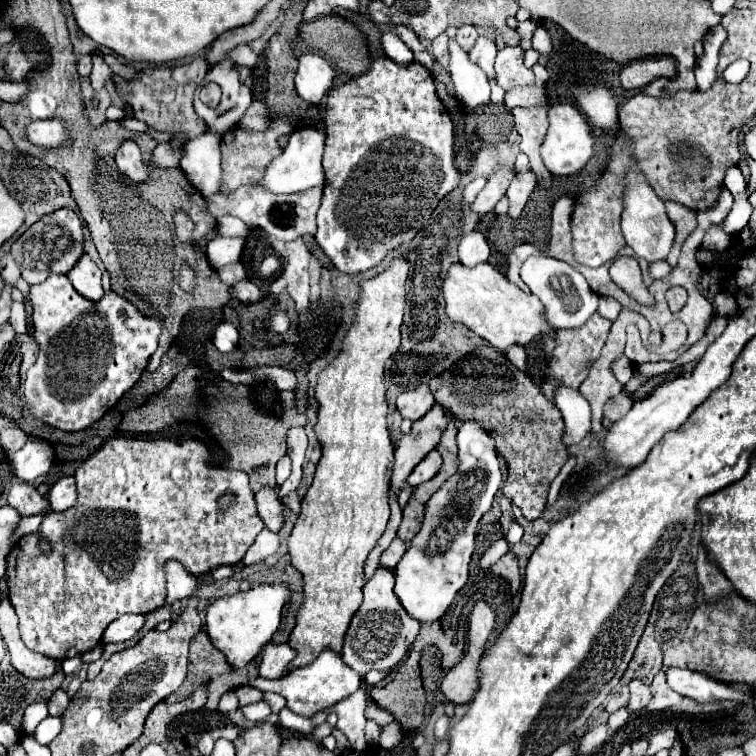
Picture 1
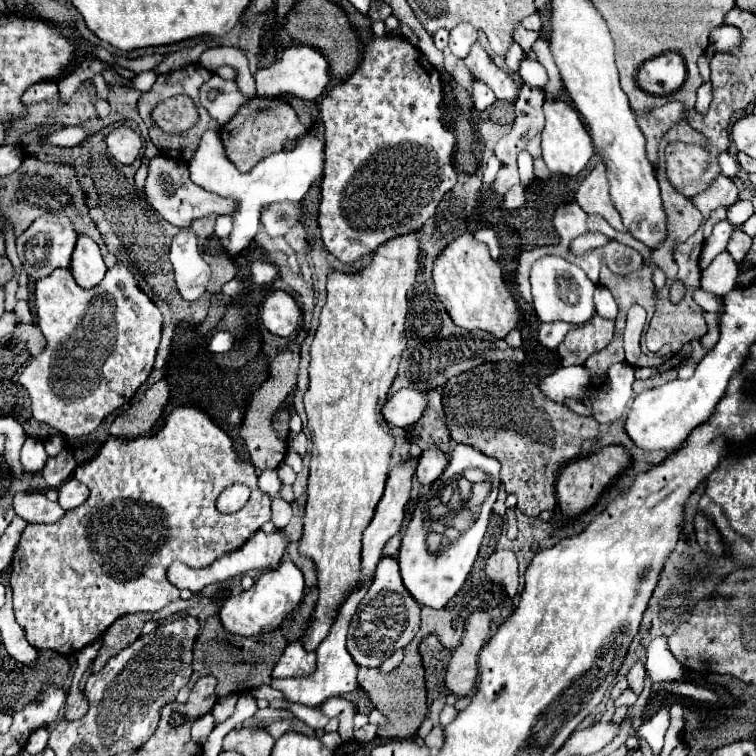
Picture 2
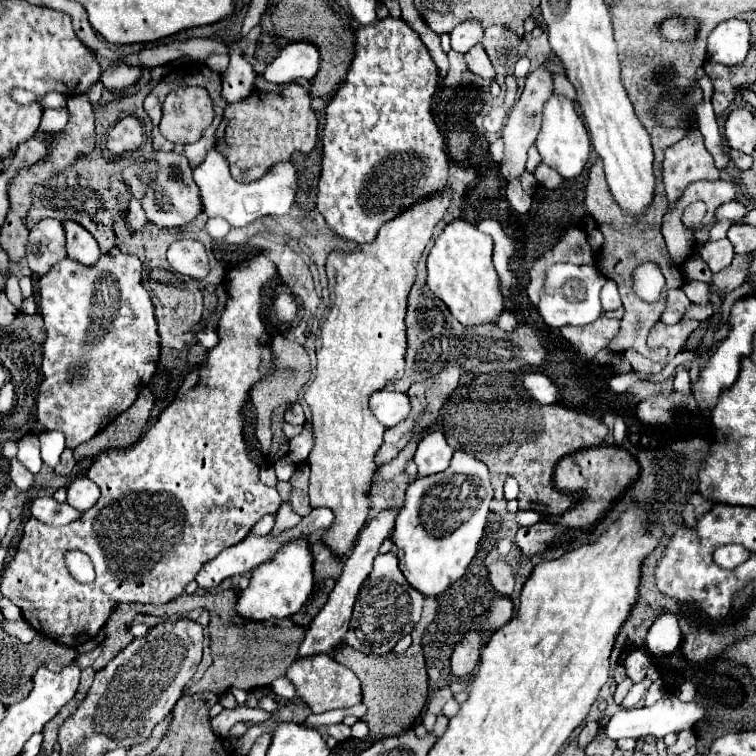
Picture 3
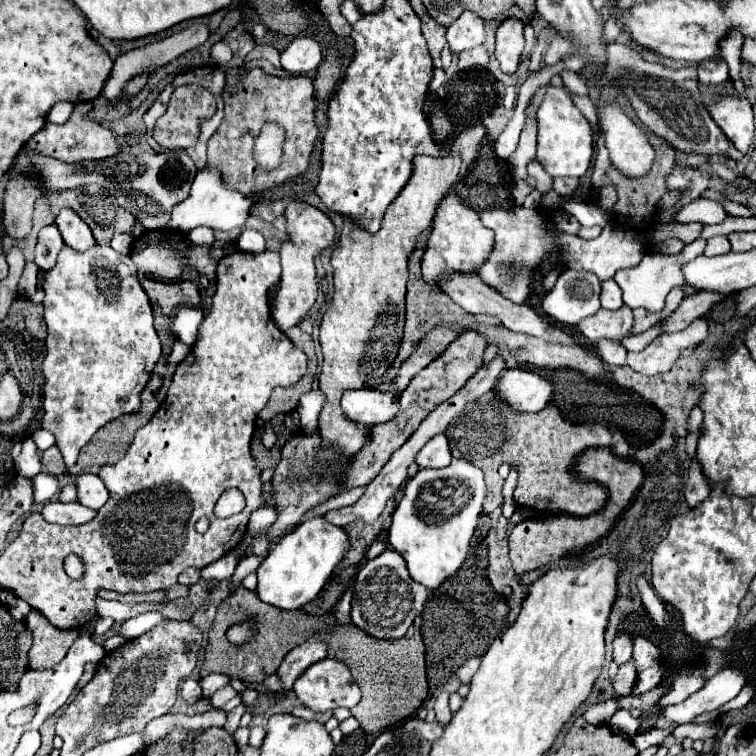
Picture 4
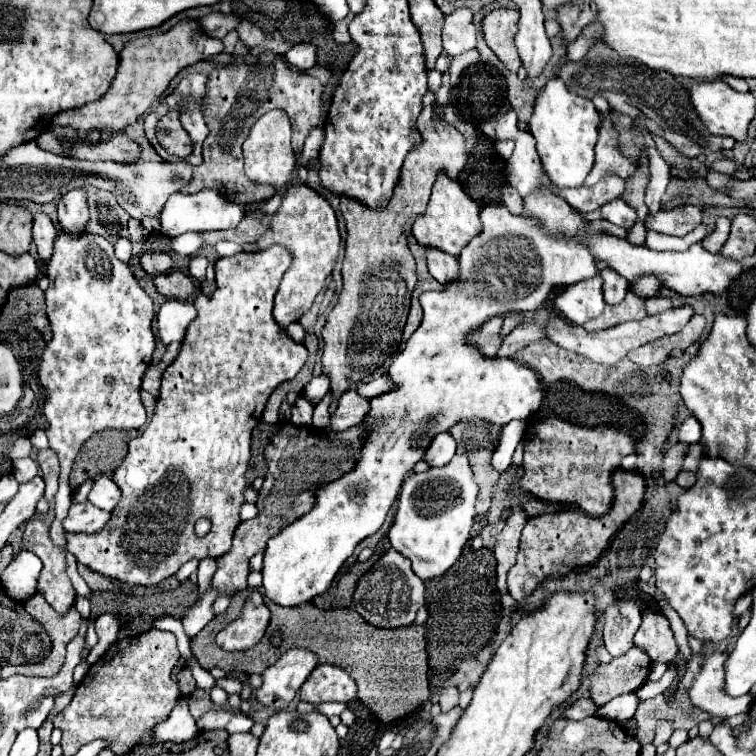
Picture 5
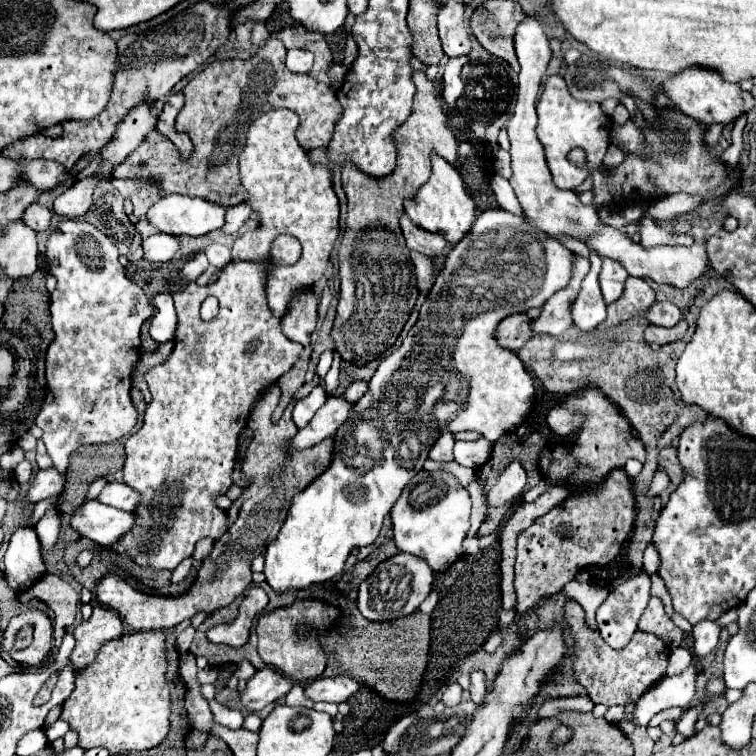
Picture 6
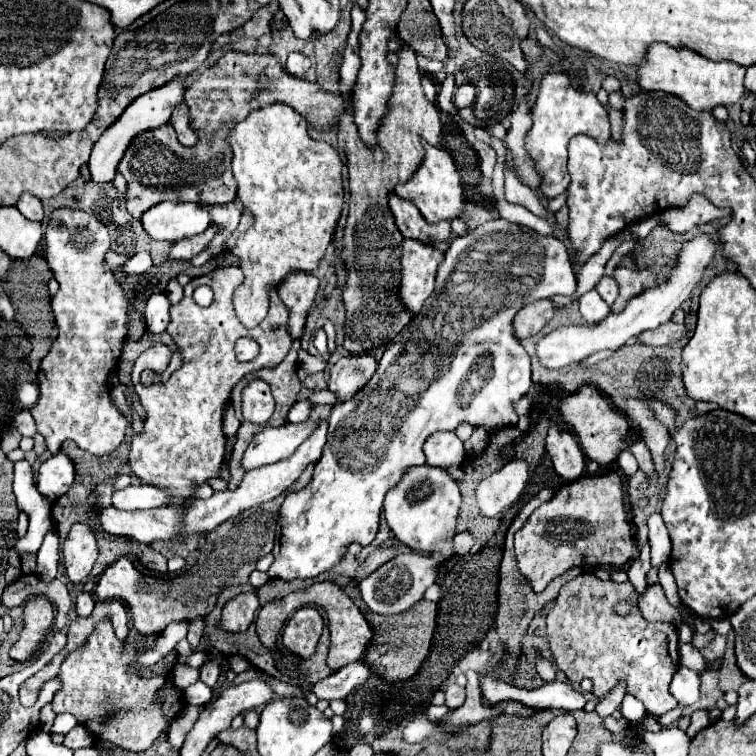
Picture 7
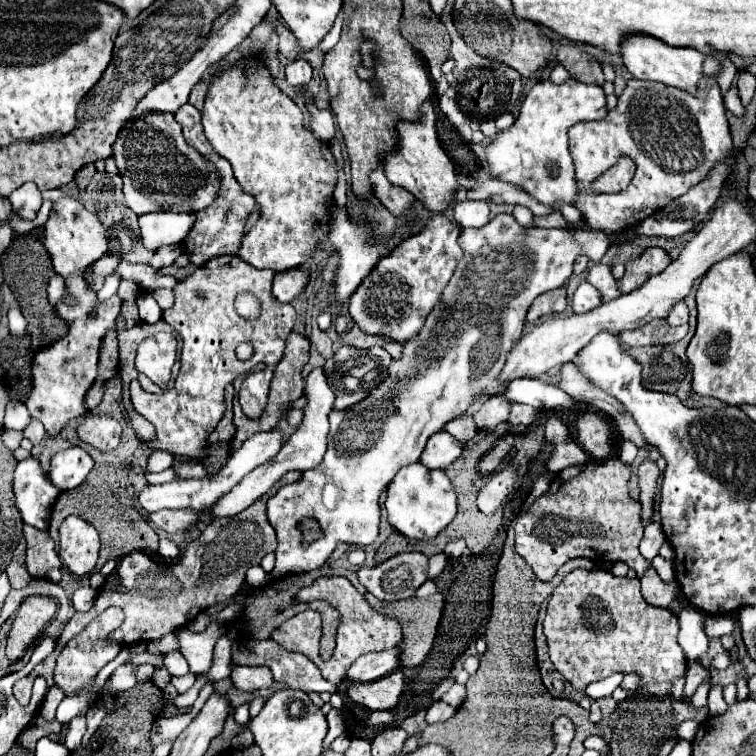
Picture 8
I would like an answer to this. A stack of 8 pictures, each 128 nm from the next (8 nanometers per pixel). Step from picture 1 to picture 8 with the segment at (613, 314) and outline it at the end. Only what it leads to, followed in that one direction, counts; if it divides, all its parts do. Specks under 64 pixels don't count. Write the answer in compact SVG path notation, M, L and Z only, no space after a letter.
M596 264L588 270L588 276L586 280L600 292L602 296L602 302L610 302L618 296L622 296L622 292L618 290L618 284L616 284L616 278L610 274L610 266L606 264Z

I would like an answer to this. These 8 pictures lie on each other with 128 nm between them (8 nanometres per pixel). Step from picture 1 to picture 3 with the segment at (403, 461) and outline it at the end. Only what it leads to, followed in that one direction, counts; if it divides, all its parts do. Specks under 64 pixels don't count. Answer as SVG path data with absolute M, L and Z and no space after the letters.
M384 510L380 512L360 534L360 540L352 552L352 556L346 560L344 564L344 570L340 574L340 578L336 580L336 586L326 602L326 606L320 610L320 614L312 620L312 624L308 626L306 630L306 638L304 642L300 644L298 648L298 658L308 658L308 656L316 656L316 654L330 654L334 650L334 646L338 646L346 632L348 632L348 626L350 626L350 616L352 616L352 606L354 606L354 600L356 600L356 594L362 586L362 582L366 580L366 576L370 574L372 570L372 562L374 562L374 556L378 554L378 546L382 544L382 540L392 532L394 528L394 520L396 520L396 514L398 510Z

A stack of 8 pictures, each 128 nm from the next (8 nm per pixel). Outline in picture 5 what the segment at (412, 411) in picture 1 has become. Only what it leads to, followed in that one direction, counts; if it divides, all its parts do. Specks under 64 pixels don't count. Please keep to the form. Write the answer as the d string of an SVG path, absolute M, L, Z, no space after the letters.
M354 388L346 390L340 400L336 410L330 414L330 422L328 426L320 428L322 432L328 430L348 430L350 426L356 426L364 420L364 414L368 414L368 398L362 398L356 394Z

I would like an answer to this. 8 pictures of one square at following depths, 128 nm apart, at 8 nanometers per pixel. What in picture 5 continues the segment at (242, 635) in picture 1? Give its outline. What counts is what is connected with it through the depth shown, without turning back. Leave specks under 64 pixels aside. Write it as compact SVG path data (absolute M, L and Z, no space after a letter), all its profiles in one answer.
M486 206L480 212L480 220L482 232L462 248L458 258L460 276L442 286L444 290L430 290L420 296L424 310L422 324L410 336L406 348L396 356L386 372L386 376L396 384L396 390L370 400L370 412L364 420L368 434L360 448L360 460L348 474L320 486L314 494L312 510L296 518L280 534L268 540L264 550L262 576L264 596L274 604L298 606L328 590L352 550L384 524L386 512L396 502L406 476L410 476L416 462L424 458L424 452L436 434L448 432L454 424L470 418L486 420L492 426L504 428L510 420L526 420L540 408L542 384L528 366L518 364L512 358L488 358L478 350L476 344L470 344L468 338L492 316L540 308L552 290L562 290L584 278L596 276L596 260L582 244L574 240L550 238L532 220L512 216L504 206Z

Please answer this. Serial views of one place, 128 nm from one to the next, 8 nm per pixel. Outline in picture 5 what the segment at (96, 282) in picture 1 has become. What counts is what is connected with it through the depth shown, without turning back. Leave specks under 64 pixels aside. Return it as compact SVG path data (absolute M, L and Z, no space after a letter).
M72 188L60 198L58 222L70 234L84 232L84 224L88 222L88 200L84 188Z

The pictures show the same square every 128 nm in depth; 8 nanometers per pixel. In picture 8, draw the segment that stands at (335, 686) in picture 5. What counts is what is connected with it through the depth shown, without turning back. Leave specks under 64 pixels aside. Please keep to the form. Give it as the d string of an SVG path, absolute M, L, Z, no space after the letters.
M390 648L390 650L380 650L380 652L368 652L360 656L348 670L348 678L354 682L372 682L378 678L388 676L390 672L400 668L402 660L402 650L400 648Z

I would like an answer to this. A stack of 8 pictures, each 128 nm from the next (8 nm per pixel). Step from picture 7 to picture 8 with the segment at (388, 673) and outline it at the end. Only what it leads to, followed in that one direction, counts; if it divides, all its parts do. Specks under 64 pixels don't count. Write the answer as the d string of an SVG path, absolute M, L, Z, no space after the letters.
M348 578L348 580L350 580L350 582L356 586L356 590L372 604L372 608L382 610L382 612L388 614L388 616L394 614L394 616L400 620L402 632L404 632L404 640L402 640L402 644L400 644L400 646L404 646L404 662L402 662L402 666L408 666L408 668L418 666L418 664L426 658L426 654L430 652L432 642L434 642L434 638L436 638L436 628L438 628L438 622L440 622L440 616L442 616L442 608L444 608L444 596L442 596L440 592L436 592L436 594L432 594L430 598L408 598L408 600L386 602L386 600L374 598L362 584L356 584L358 578Z

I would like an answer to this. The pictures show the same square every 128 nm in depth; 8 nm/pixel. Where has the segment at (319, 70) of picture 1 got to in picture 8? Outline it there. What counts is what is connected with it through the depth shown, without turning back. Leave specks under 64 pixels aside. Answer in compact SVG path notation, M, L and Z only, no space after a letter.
M294 60L286 66L286 82L296 88L306 88L312 80L312 66L306 60Z

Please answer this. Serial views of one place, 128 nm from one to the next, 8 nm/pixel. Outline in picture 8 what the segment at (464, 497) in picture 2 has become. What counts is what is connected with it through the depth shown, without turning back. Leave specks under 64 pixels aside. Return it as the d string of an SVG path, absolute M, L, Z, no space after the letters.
M422 462L408 464L398 470L388 486L386 498L388 522L404 536L412 540L428 540L434 538L440 530L444 530L452 518L456 516L456 494L442 470L430 470Z

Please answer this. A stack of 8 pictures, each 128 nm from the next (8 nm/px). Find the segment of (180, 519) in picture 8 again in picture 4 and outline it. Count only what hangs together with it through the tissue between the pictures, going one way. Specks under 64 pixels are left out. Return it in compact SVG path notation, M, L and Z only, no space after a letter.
M48 502L42 508L42 516L48 522L60 524L60 526L80 526L80 524L88 524L96 514L98 514L96 510L86 508L80 502L74 502L74 504Z

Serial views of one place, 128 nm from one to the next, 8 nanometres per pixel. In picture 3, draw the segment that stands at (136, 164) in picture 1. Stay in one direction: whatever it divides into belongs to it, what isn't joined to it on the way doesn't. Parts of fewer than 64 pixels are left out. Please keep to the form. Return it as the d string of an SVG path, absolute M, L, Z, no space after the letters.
M124 116L110 132L106 140L106 148L112 156L122 156L126 152L138 150L142 144L142 126L134 116Z

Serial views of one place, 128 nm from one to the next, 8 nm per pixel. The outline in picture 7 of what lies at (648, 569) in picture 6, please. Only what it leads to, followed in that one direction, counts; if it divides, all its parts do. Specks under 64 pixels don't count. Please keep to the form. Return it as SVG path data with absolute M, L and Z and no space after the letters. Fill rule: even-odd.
M628 450L618 456L618 466L622 468L622 472L624 472L626 476L632 476L632 474L638 470L638 462L636 462L634 454L628 452ZM654 512L650 518L648 518L648 528L650 528L650 534L648 534L648 542L652 544L652 566L660 566L660 564L666 564L670 560L670 536L668 536L668 530L660 518L658 512Z

